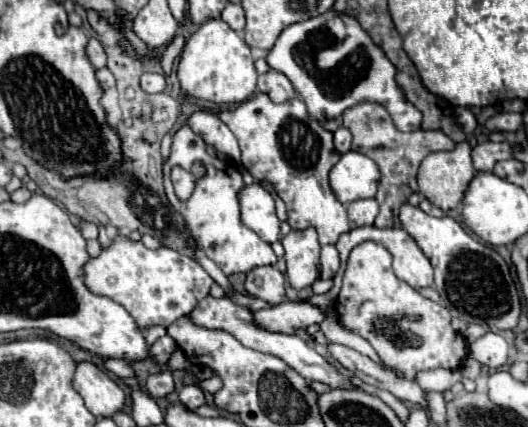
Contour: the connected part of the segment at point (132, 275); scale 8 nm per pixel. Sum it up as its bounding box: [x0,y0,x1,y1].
[83,235,213,331]

